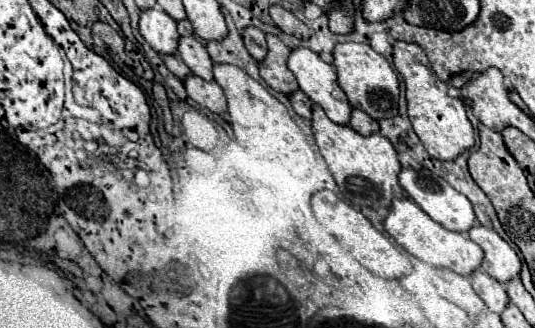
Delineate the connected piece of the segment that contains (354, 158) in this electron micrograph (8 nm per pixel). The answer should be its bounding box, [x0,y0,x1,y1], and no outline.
[313,104,405,210]

